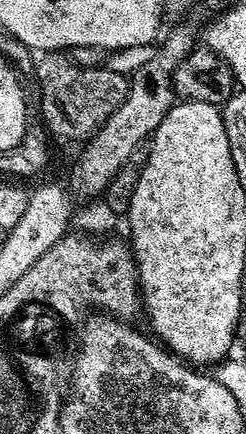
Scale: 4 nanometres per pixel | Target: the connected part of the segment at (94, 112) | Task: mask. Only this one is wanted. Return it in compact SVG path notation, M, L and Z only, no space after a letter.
M42 51L37 58L37 79L41 82L41 111L45 114L45 123L57 135L65 139L81 139L85 141L90 138L102 125L123 105L123 101L129 92L130 80L126 76L115 73L103 65L97 67L80 67L68 59L68 54L61 51Z

